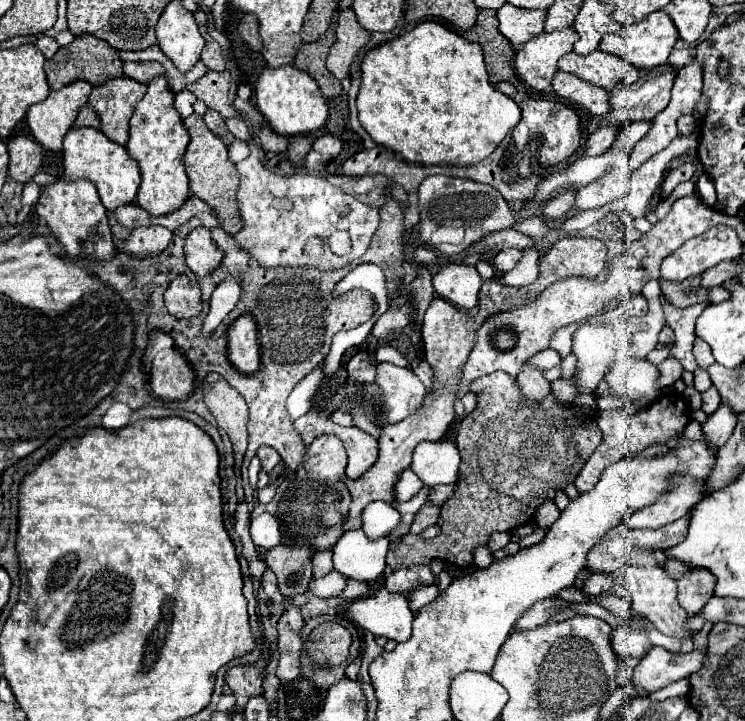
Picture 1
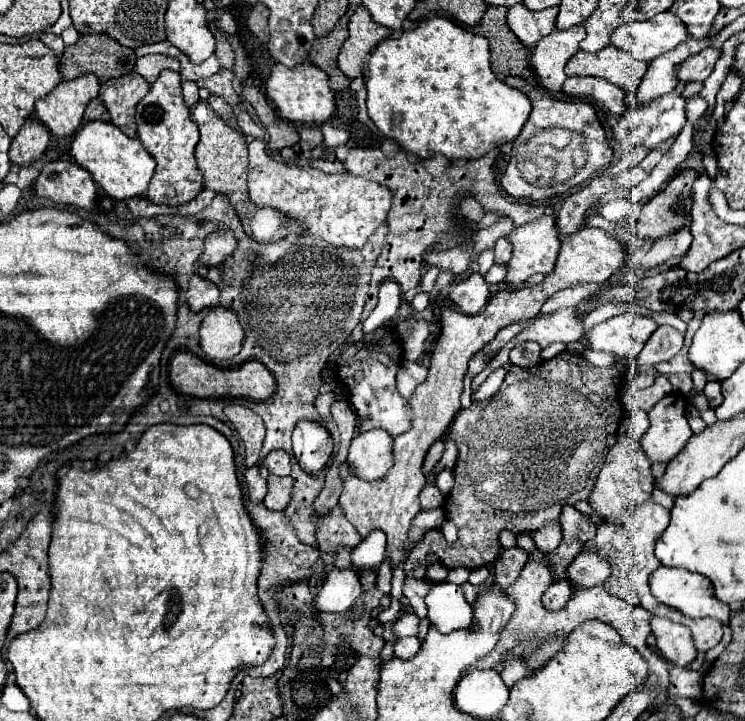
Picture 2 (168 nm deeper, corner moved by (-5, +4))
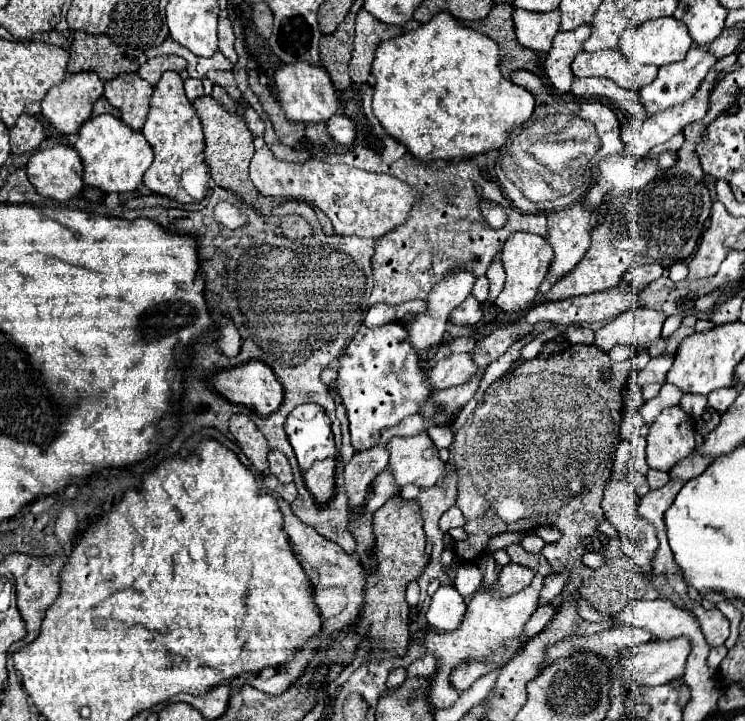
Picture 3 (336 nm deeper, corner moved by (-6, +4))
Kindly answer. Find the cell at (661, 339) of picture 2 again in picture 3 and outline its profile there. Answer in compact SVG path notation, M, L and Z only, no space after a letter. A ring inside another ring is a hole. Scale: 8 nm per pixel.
M680 314L668 316L668 320L664 322L664 328L662 328L662 336L664 336L664 338L668 338L672 332L676 332L676 330L678 330L678 326L682 324L682 320L684 320L684 314L682 314L682 316L680 316Z

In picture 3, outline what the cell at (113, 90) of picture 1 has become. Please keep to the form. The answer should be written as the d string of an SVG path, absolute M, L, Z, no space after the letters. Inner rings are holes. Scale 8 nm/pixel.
M118 74L114 80L104 84L104 96L122 112L122 120L132 130L144 126L152 90L152 84L142 80L138 74Z

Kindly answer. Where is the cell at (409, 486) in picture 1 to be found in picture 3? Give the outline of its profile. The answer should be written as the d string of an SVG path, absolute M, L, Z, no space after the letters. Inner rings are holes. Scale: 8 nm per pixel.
M430 426L428 428L428 434L432 438L432 442L438 446L438 448L448 448L450 442L452 442L452 430L450 426Z

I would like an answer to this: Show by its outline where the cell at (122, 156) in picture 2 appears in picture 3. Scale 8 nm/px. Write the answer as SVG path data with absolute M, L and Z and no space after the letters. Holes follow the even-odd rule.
M102 114L86 120L78 130L74 148L84 164L84 182L88 186L100 188L102 192L134 192L142 184L144 172L152 164L152 148L148 140L138 130L128 128L120 118L114 118L112 114Z

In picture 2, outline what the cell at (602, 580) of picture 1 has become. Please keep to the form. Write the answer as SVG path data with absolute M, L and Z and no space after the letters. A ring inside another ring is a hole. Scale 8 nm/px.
M567 578L553 580L553 584L545 592L545 606L549 606L549 610L559 610L575 592L577 588Z

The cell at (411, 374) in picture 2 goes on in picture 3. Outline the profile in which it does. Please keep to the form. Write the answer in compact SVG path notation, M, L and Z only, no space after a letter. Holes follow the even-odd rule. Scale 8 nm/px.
M468 352L452 354L438 362L430 372L426 372L426 380L432 388L450 388L470 382L478 374L478 366L474 364Z

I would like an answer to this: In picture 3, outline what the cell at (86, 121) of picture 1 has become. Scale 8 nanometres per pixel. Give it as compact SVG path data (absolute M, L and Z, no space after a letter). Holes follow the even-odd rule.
M104 96L102 98L98 98L98 102L94 104L94 108L92 108L92 116L98 116L98 114L112 114L112 116L120 116L120 110L118 108L114 108Z

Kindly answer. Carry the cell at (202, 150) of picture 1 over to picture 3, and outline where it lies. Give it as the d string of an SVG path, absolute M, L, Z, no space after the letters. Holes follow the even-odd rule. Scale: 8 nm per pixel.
M202 96L202 98L194 100L194 108L204 126L204 136L206 136L204 154L206 154L206 162L210 166L212 180L218 186L238 194L246 204L254 206L262 214L270 214L272 208L278 206L278 200L272 196L262 196L248 176L248 164L254 154L254 144L252 144L252 132L248 130L246 120L240 114L230 114L228 110L224 110L216 100L212 100L212 96Z

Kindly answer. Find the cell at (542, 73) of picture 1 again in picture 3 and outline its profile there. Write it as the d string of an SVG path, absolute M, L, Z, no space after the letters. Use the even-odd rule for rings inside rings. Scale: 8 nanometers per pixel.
M582 24L570 32L558 32L552 42L544 68L552 86L562 94L570 90L570 84L574 80L570 64L576 58L576 54L582 50L582 44L588 36L590 36L590 26Z

